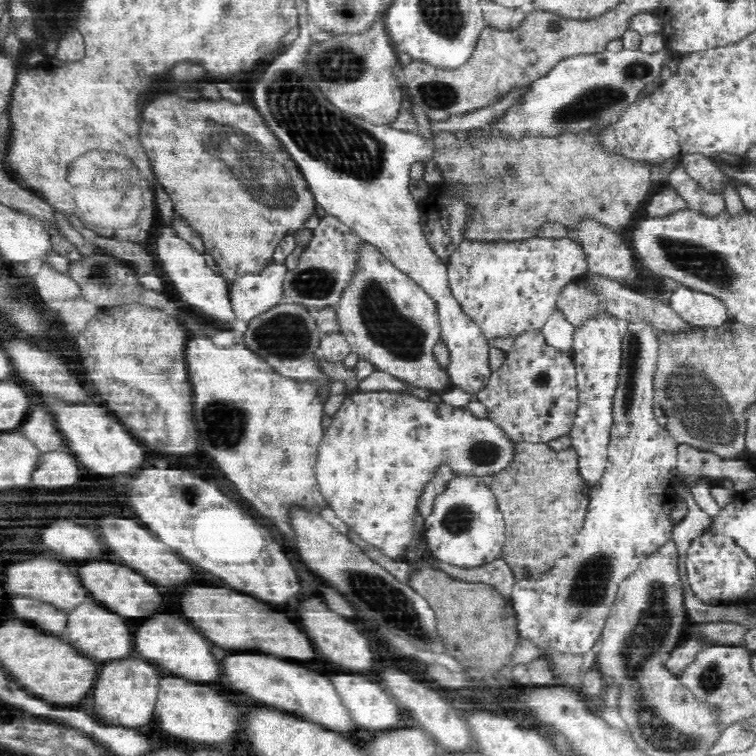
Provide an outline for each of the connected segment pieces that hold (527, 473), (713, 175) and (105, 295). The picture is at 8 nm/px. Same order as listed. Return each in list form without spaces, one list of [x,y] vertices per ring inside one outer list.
[[[519,443],[518,452],[514,463],[498,476],[492,476],[486,481],[488,488],[496,495],[505,520],[506,544],[502,559],[511,568],[517,581],[546,574],[556,566],[558,560],[568,556],[568,550],[573,550],[574,538],[586,520],[589,507],[587,493],[590,488],[579,475],[578,456],[572,448],[556,452],[550,445],[544,443]]]
[[[692,153],[685,154],[679,159],[686,169],[686,172],[695,180],[700,181],[700,184],[707,190],[720,193],[724,180],[730,180],[730,178],[726,177],[715,165],[715,162],[710,156],[707,157],[700,153]]]
[[[94,248],[94,251],[90,254],[82,255],[80,260],[68,261],[67,271],[72,277],[72,280],[80,287],[80,296],[84,297],[84,300],[91,302],[98,310],[114,305],[121,306],[130,304],[131,302],[140,302],[152,308],[164,310],[167,314],[182,320],[193,336],[214,336],[216,334],[216,330],[210,330],[210,328],[208,328],[208,332],[200,332],[200,325],[192,324],[193,321],[191,318],[178,316],[174,300],[170,300],[170,298],[164,296],[160,291],[144,288],[136,269],[130,263],[100,248]]]

